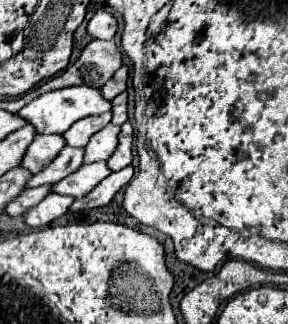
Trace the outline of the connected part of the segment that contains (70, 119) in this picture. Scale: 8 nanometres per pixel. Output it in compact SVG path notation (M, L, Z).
M80 84L80 86L68 86L68 88L60 88L60 90L42 94L36 100L32 100L30 104L26 104L22 110L18 110L16 114L20 118L24 118L28 124L32 124L36 134L64 134L76 120L82 120L82 118L94 116L94 114L102 114L108 110L110 110L110 102L102 98L100 90Z

